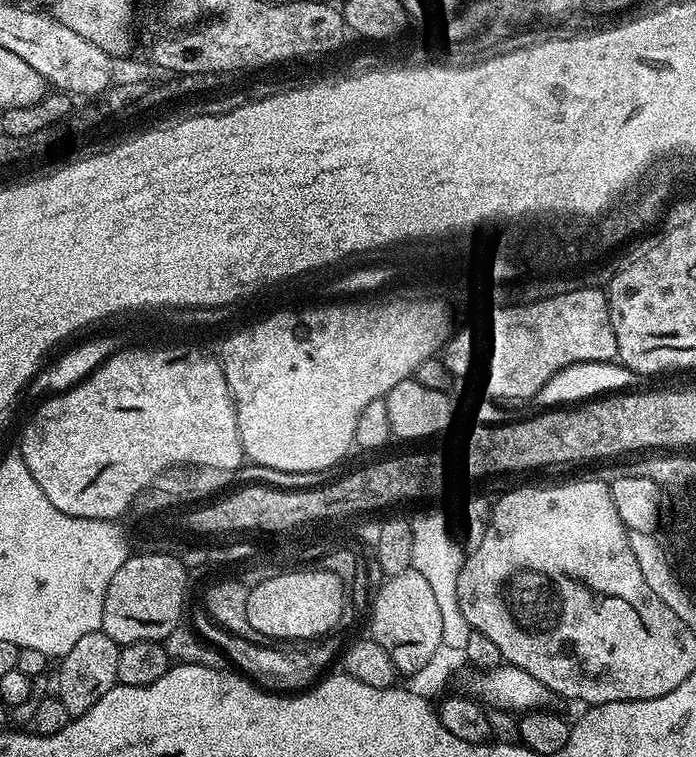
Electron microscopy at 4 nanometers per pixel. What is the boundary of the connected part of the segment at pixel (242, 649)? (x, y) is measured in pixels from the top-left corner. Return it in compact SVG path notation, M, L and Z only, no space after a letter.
M197 608L193 612L190 624L193 631L201 639L204 639L207 643L212 644L213 647L224 653L231 663L233 661L237 665L234 666L239 671L242 671L249 679L268 690L296 690L309 685L312 682L310 681L311 678L315 677L314 679L317 679L322 674L320 673L322 668L331 662L334 655L337 657L342 648L342 643L340 644L339 640L334 638L335 636L330 636L321 641L320 643L322 644L302 655L301 658L286 658L275 647L262 647L260 644L246 642L245 639L238 638L236 635L225 631L224 628L213 623L209 619L208 613L202 608Z

